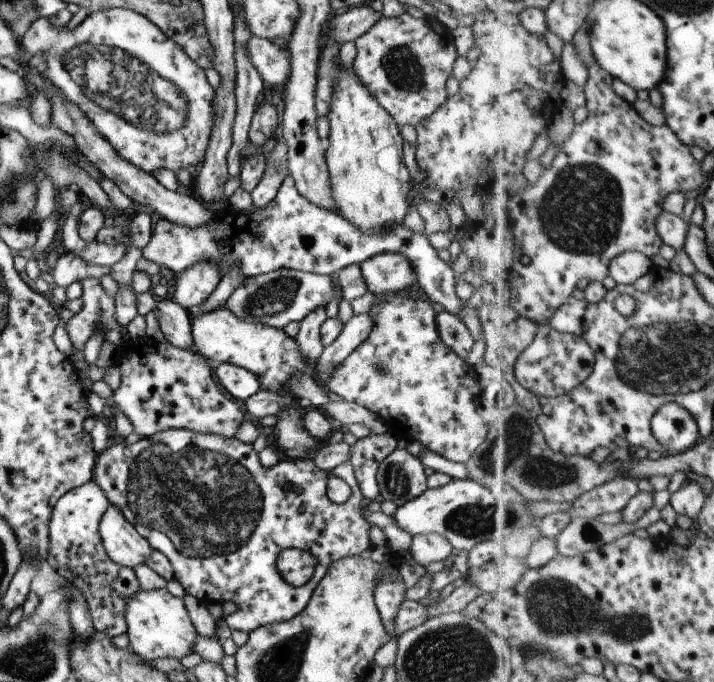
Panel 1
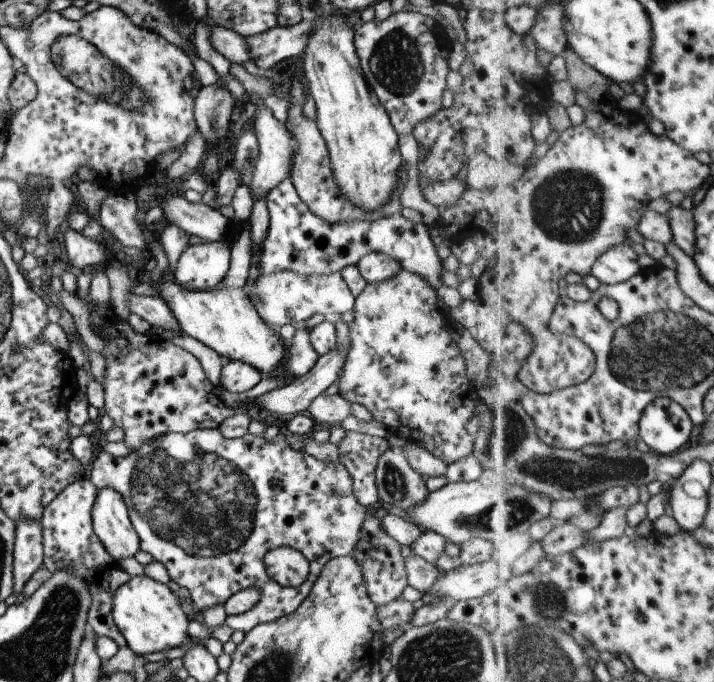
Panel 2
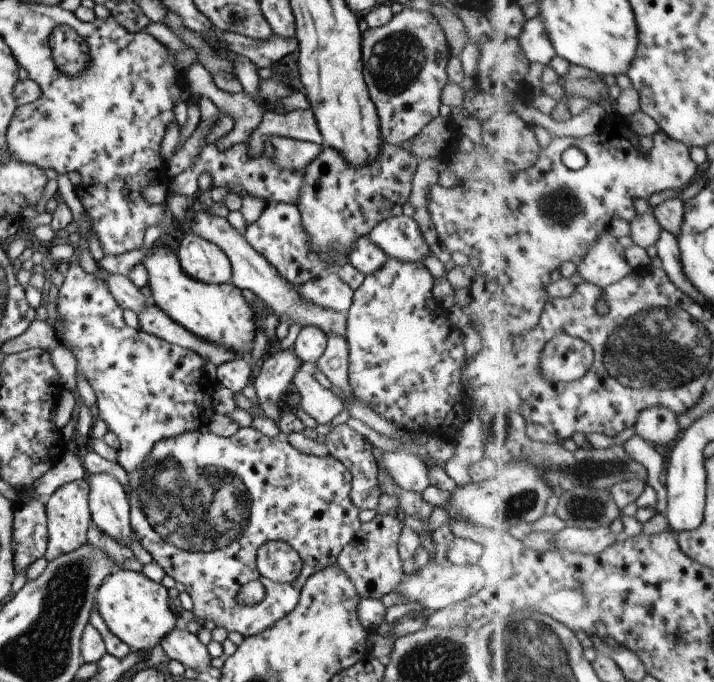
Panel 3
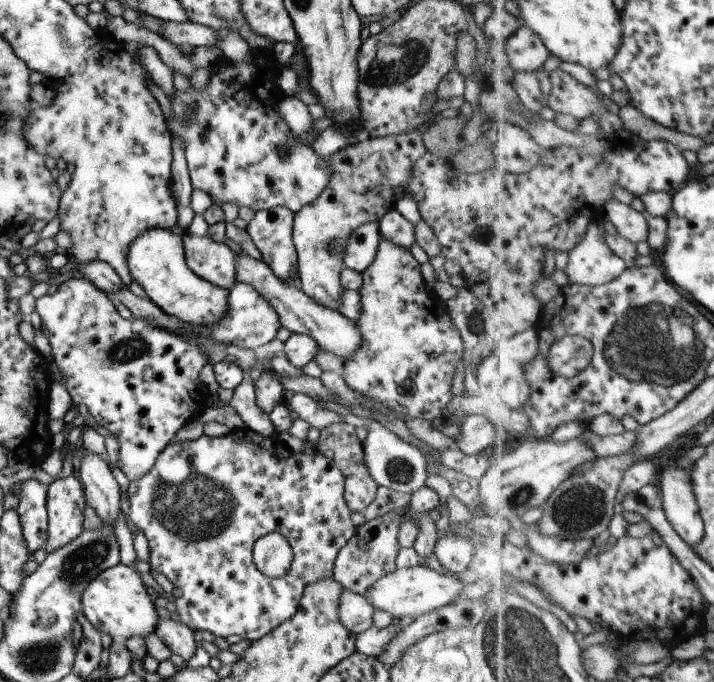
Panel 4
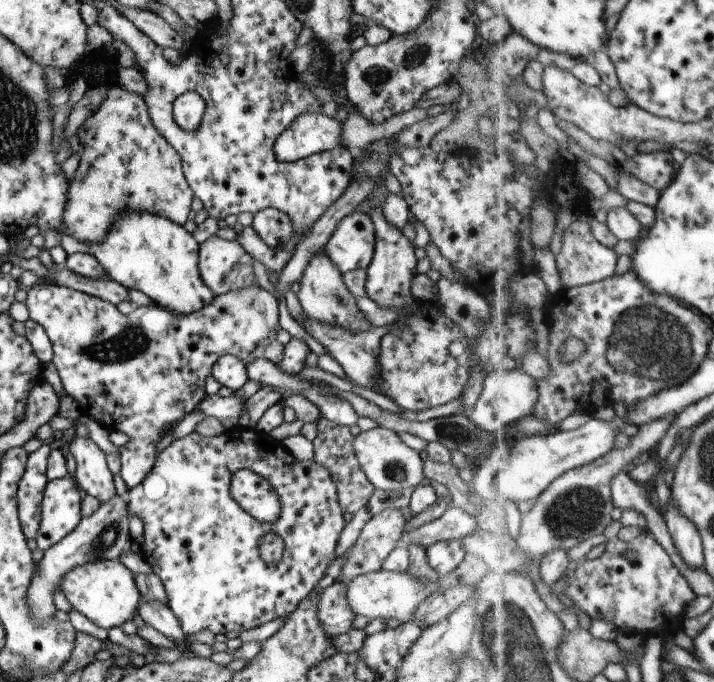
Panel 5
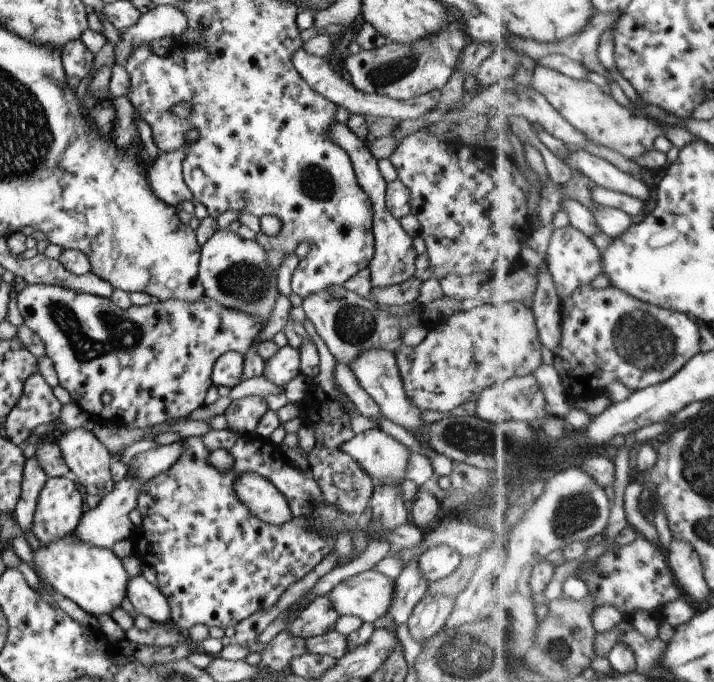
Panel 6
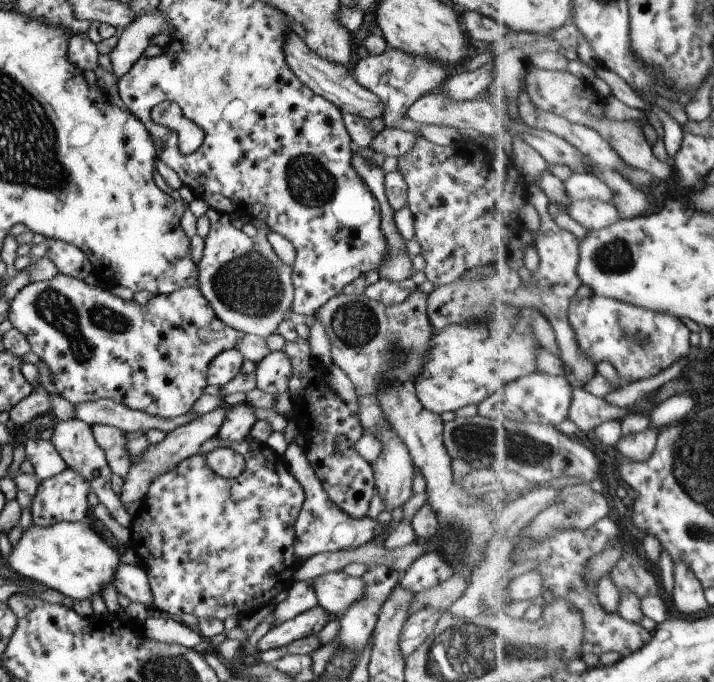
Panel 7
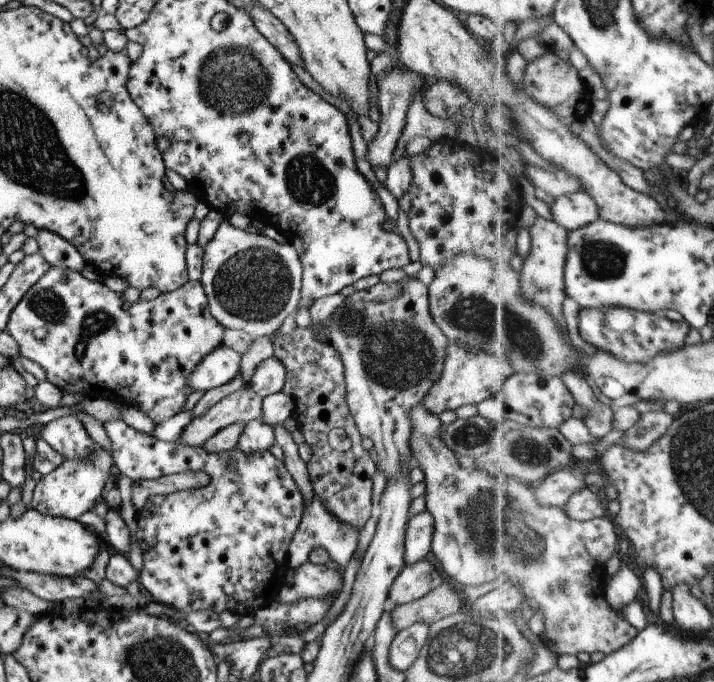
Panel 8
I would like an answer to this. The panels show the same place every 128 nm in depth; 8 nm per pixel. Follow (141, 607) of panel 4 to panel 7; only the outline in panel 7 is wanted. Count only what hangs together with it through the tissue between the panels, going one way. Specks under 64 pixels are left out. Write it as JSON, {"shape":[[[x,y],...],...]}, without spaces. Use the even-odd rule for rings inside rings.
{"shape":[[[88,520],[82,522],[58,522],[58,524],[46,526],[46,528],[33,524],[23,532],[22,538],[14,546],[11,546],[10,556],[5,562],[23,577],[42,583],[47,588],[52,588],[52,590],[56,590],[64,594],[64,596],[70,596],[73,600],[89,599],[91,601],[94,596],[101,596],[104,584],[112,584],[114,572],[120,566],[121,561],[120,553],[108,545],[105,538],[96,534],[90,526],[91,523]]]}

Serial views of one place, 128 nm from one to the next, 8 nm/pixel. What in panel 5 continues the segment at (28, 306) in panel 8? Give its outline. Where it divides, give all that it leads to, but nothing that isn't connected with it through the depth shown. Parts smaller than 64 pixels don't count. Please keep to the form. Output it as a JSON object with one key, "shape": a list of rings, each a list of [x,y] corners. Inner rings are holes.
{"shape":[[[41,281],[30,288],[27,291],[28,298],[26,298],[26,308],[28,308],[29,318],[34,320],[36,324],[39,324],[44,328],[50,342],[52,344],[53,357],[52,361],[54,366],[58,369],[58,374],[61,378],[62,388],[66,390],[67,395],[72,396],[76,402],[78,402],[82,413],[90,415],[105,426],[108,431],[121,430],[128,437],[129,441],[118,447],[121,460],[120,476],[122,480],[128,486],[128,489],[138,486],[146,475],[152,470],[155,460],[159,455],[157,444],[162,440],[166,434],[169,434],[173,428],[186,416],[197,409],[197,406],[204,400],[207,395],[205,391],[206,378],[210,376],[212,367],[216,364],[216,361],[224,355],[231,354],[236,355],[243,361],[248,360],[250,353],[258,346],[260,342],[266,339],[274,339],[278,330],[281,328],[278,323],[278,301],[277,298],[271,293],[262,289],[257,284],[250,286],[250,288],[244,288],[244,290],[234,290],[227,292],[223,295],[216,295],[216,298],[204,306],[200,307],[198,312],[193,312],[184,316],[184,314],[178,314],[178,312],[172,312],[168,308],[162,308],[162,306],[134,306],[132,312],[128,315],[121,314],[116,305],[111,302],[102,300],[101,298],[68,288],[68,286],[56,285],[54,282]]]}

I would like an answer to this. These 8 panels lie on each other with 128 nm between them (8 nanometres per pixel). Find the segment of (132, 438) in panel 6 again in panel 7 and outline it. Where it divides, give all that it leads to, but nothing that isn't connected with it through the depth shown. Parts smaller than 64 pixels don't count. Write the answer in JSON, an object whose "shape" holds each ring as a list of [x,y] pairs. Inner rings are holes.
{"shape":[[[98,424],[92,427],[98,446],[104,450],[111,472],[127,478],[130,470],[130,454],[126,450],[125,433],[114,426]]]}

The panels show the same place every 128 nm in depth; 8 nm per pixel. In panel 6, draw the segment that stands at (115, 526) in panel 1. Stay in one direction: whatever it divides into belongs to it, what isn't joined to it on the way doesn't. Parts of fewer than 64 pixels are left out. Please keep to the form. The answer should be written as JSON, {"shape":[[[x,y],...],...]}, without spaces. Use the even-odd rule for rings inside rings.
{"shape":[[[76,428],[56,440],[64,462],[74,472],[74,480],[86,488],[87,494],[107,496],[115,483],[110,475],[110,452],[93,431]]]}

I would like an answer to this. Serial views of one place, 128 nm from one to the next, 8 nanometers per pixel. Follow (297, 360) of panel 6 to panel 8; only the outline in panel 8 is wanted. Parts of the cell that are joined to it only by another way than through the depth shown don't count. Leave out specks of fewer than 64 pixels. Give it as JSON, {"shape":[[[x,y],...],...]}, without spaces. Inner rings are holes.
{"shape":[[[272,356],[264,360],[252,374],[249,387],[265,399],[268,395],[280,392],[286,382],[286,368],[284,364]]]}

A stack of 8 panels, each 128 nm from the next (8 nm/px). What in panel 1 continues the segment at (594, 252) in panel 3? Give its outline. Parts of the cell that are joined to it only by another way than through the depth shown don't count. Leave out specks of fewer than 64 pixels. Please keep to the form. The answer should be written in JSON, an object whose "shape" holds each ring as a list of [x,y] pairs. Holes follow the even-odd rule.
{"shape":[[[630,251],[622,256],[618,256],[616,260],[612,260],[610,264],[610,276],[617,284],[636,284],[640,278],[648,276],[654,263],[650,256],[640,251]]]}

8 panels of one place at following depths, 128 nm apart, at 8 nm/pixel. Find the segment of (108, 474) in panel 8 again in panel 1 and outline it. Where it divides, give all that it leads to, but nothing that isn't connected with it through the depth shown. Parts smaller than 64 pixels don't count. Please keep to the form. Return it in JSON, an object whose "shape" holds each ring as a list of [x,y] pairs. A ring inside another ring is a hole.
{"shape":[[[93,479],[59,498],[50,516],[50,544],[46,561],[84,594],[95,630],[114,638],[128,630],[124,616],[126,600],[138,594],[141,588],[133,569],[118,566],[106,554],[100,536],[100,520],[110,505],[103,488]]]}

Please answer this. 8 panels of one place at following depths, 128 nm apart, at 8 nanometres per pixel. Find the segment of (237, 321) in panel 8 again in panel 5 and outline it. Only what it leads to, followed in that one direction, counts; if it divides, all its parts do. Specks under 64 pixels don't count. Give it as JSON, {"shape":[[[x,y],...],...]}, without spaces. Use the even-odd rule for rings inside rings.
{"shape":[[[217,235],[204,240],[198,250],[199,273],[216,295],[257,284],[254,260],[236,239],[225,240]]]}

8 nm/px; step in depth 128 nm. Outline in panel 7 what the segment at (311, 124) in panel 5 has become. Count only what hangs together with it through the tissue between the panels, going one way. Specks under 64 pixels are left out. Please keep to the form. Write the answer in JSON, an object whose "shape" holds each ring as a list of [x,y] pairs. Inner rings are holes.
{"shape":[[[355,149],[351,160],[352,168],[356,169],[362,182],[368,186],[368,190],[372,192],[380,204],[380,226],[382,227],[382,234],[388,242],[388,256],[378,268],[379,278],[389,281],[401,281],[410,278],[415,270],[408,250],[406,250],[405,239],[396,228],[395,211],[385,195],[385,174],[372,158],[358,157]]]}

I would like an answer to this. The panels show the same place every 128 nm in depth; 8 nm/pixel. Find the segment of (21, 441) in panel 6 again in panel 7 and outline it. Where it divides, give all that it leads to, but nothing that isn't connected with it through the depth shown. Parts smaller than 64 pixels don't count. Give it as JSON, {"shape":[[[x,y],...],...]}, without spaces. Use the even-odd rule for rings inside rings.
{"shape":[[[24,363],[21,368],[24,378],[32,385],[30,396],[26,396],[9,412],[10,421],[17,427],[23,427],[38,416],[52,413],[50,406],[50,393],[46,390],[40,380],[37,364]],[[37,382],[37,387],[33,383]]]}

